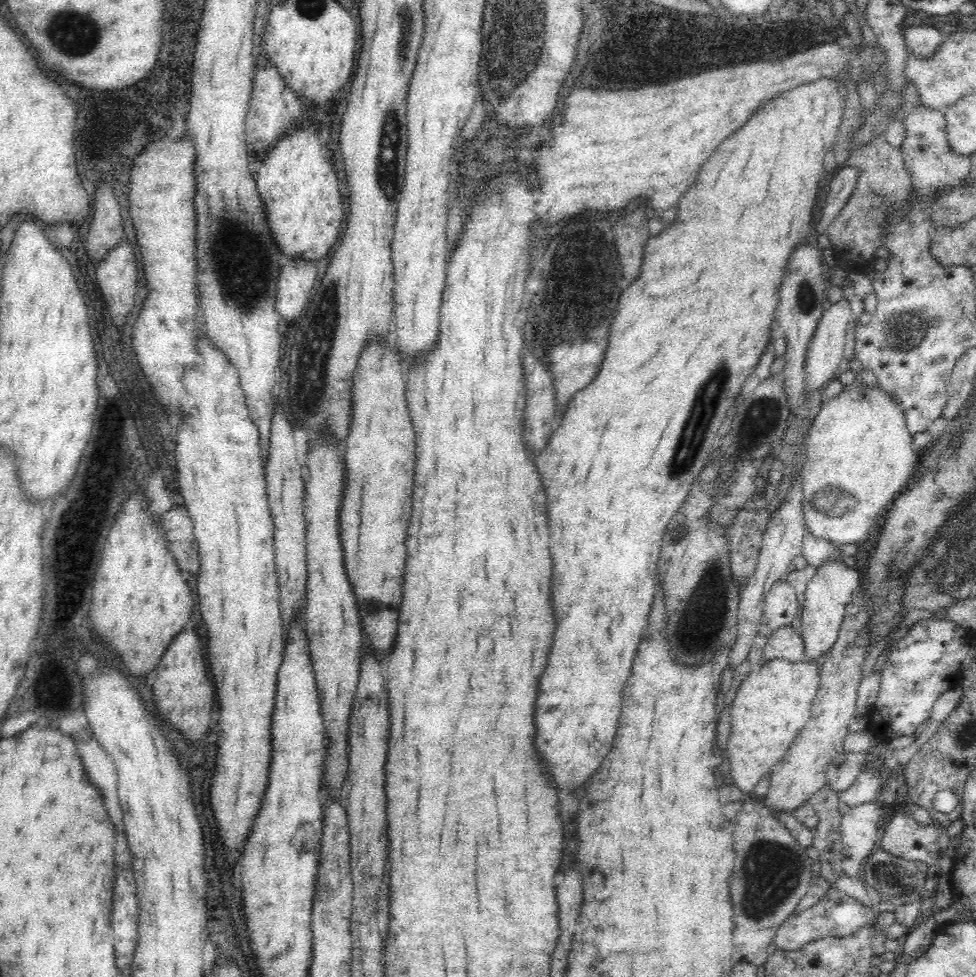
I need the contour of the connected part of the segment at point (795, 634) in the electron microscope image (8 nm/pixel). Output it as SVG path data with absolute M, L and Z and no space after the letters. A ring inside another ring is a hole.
M792 625L780 627L775 631L764 646L760 662L755 668L760 668L773 658L782 658L790 662L807 660L804 656L804 640L801 632L795 630Z

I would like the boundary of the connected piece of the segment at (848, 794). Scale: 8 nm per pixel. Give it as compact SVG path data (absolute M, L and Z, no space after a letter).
M878 761L864 768L848 790L837 793L839 802L846 803L848 807L853 807L875 801L876 794L878 794L882 784L880 767L881 763Z

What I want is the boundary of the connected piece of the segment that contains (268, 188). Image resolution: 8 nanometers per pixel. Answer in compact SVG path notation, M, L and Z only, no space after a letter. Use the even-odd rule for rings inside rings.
M296 124L268 154L256 174L258 192L264 200L268 228L284 256L294 260L322 260L334 246L344 222L344 202L331 155L320 142L313 124ZM311 126L311 127L307 127Z

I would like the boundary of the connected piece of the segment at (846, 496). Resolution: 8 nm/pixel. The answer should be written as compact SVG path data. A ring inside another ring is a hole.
M857 378L836 398L825 399L805 442L802 509L806 530L836 546L862 543L880 510L904 491L917 470L920 459L912 450L912 439L905 422L904 407L878 385L867 386Z

